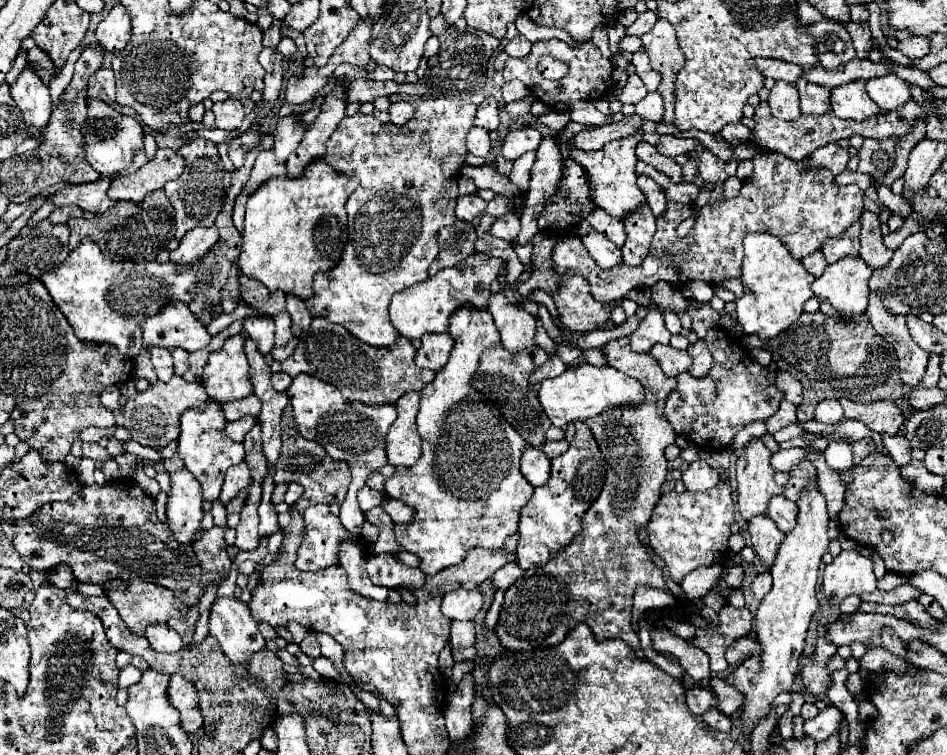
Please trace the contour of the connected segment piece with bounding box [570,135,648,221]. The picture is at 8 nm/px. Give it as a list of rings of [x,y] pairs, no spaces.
[[[640,135],[634,137],[626,137],[626,139],[618,139],[618,141],[610,141],[608,145],[604,145],[598,151],[582,151],[578,147],[572,149],[570,157],[584,165],[584,169],[588,169],[588,177],[592,177],[592,197],[596,197],[600,209],[604,209],[606,213],[610,213],[616,219],[624,219],[626,215],[630,215],[632,211],[636,211],[638,207],[646,205],[648,199],[644,197],[644,193],[640,193],[638,185],[636,185],[636,145],[640,141]]]

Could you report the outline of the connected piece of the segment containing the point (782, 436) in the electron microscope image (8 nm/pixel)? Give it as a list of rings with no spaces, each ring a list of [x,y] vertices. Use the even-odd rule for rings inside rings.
[[[791,424],[789,426],[786,426],[776,432],[773,437],[776,440],[776,442],[781,443],[784,441],[788,441],[790,439],[801,437],[802,434],[806,433],[807,431],[805,429],[802,429],[798,425]]]

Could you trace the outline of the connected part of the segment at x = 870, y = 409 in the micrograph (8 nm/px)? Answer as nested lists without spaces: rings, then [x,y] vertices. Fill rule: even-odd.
[[[840,399],[844,415],[848,419],[862,421],[870,431],[896,435],[904,417],[894,401],[876,401],[876,403],[854,403],[850,399]]]

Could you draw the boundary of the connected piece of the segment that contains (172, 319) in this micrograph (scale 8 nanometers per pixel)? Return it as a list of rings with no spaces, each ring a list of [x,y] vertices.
[[[168,305],[156,317],[144,321],[144,347],[180,347],[188,353],[204,349],[212,335],[206,327],[190,313],[186,305]]]

